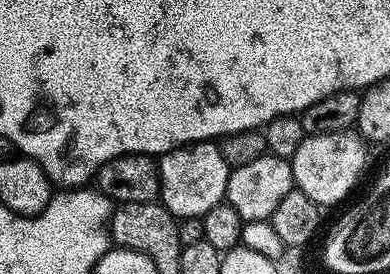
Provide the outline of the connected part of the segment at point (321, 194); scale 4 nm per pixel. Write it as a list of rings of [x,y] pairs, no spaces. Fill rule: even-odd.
[[[339,131],[332,133],[314,133],[305,136],[294,151],[292,165],[295,188],[301,189],[316,205],[327,207],[336,205],[348,197],[348,192],[360,181],[364,173],[364,164],[368,161],[366,142],[359,132]]]

